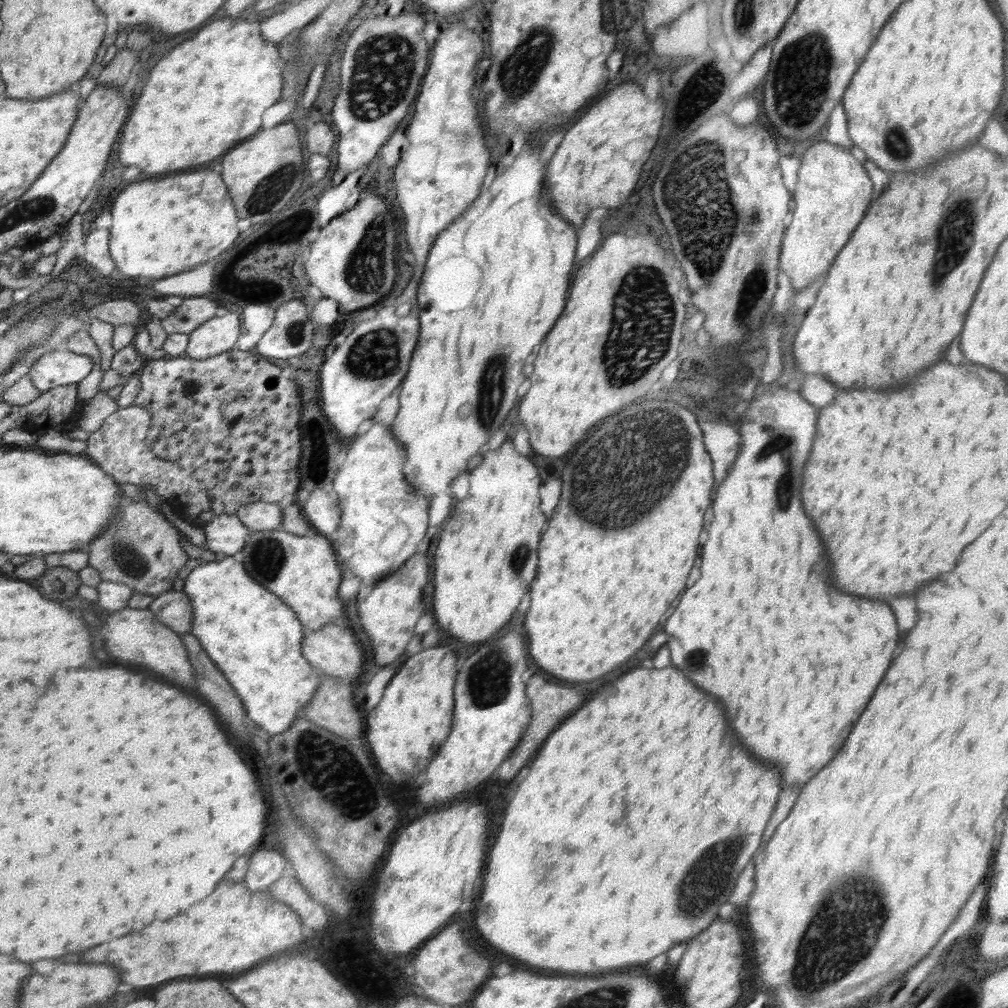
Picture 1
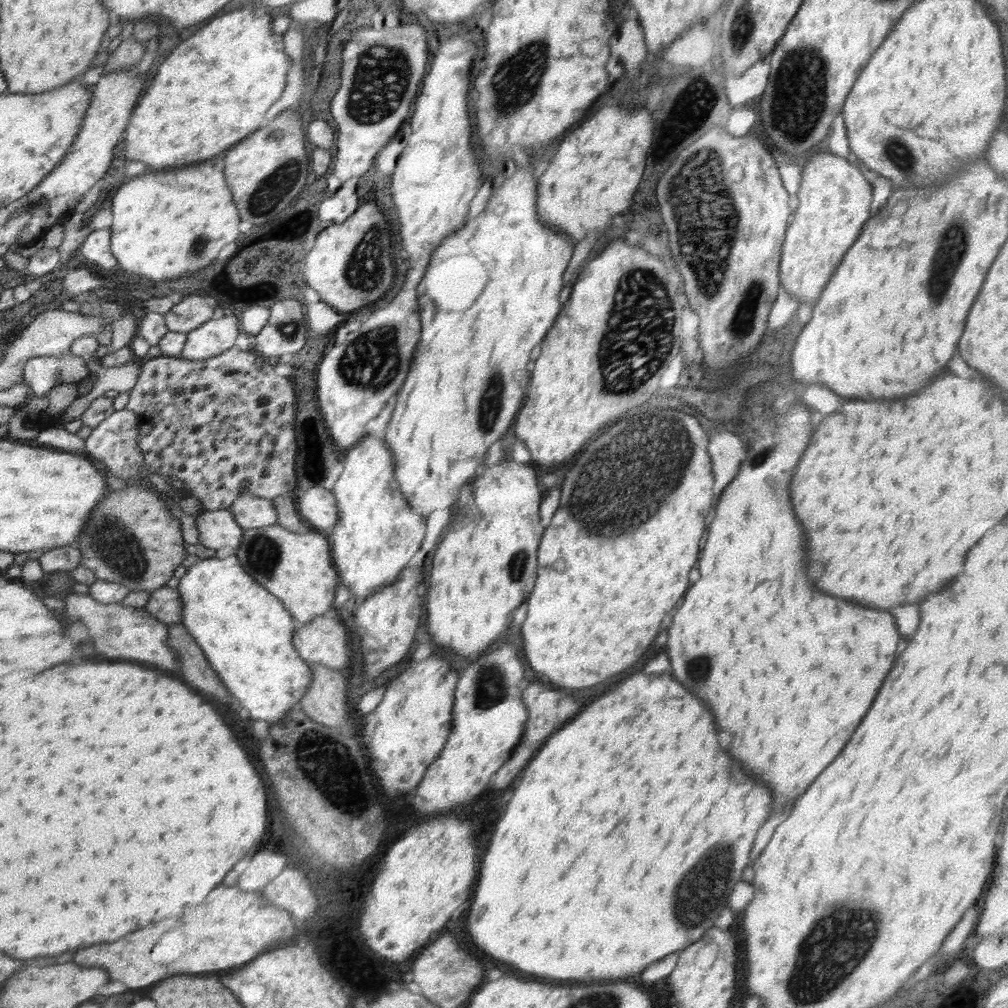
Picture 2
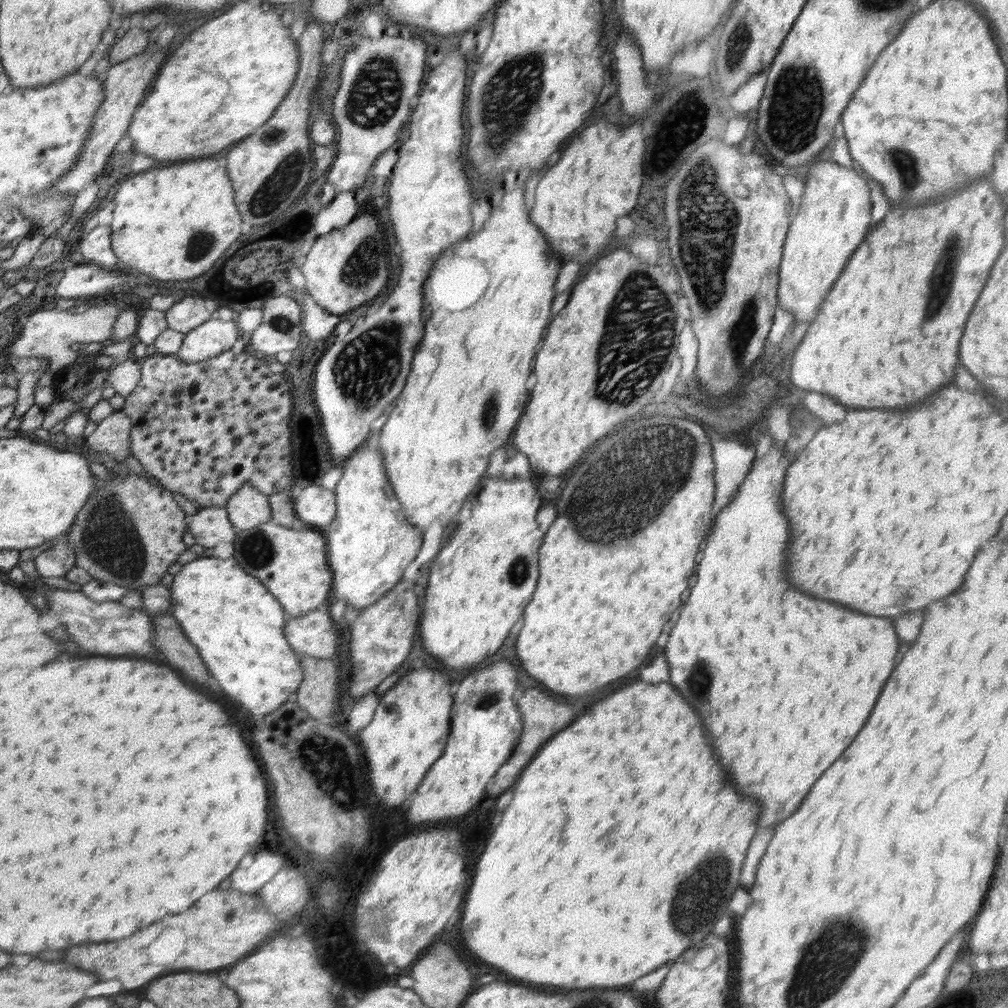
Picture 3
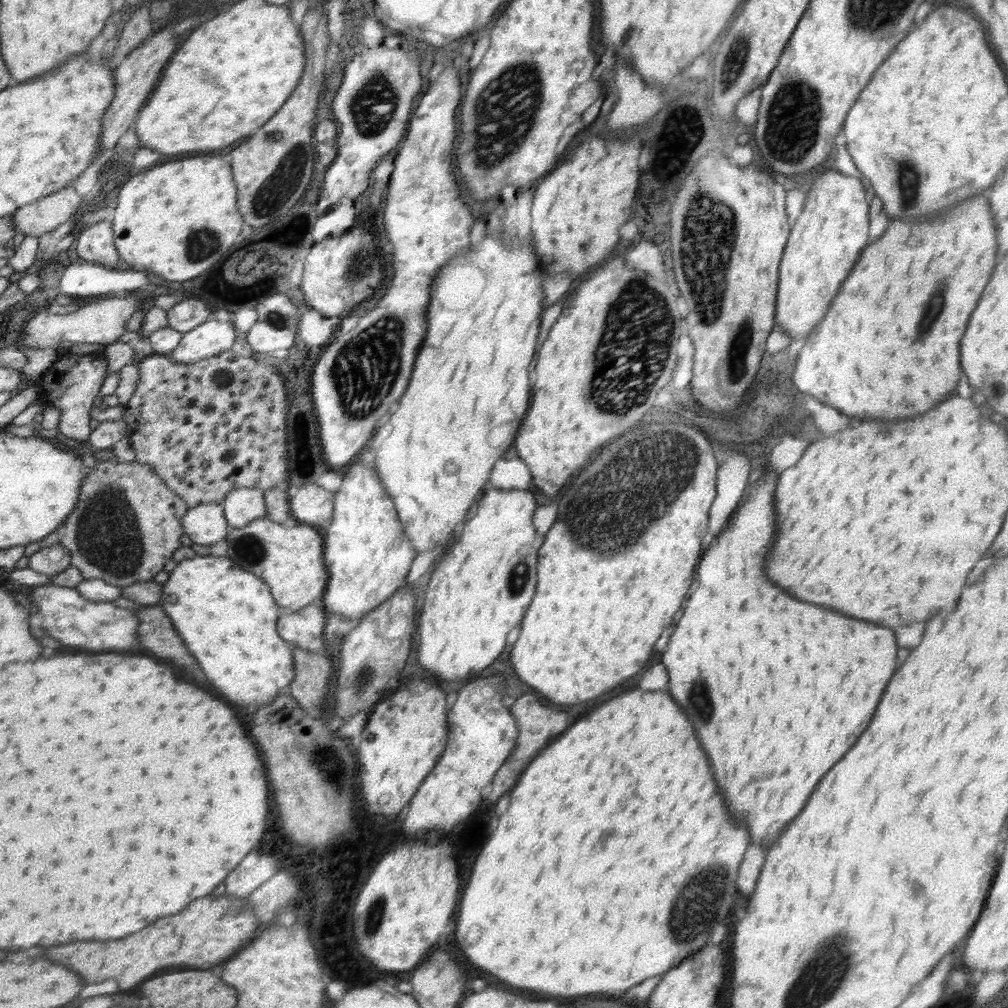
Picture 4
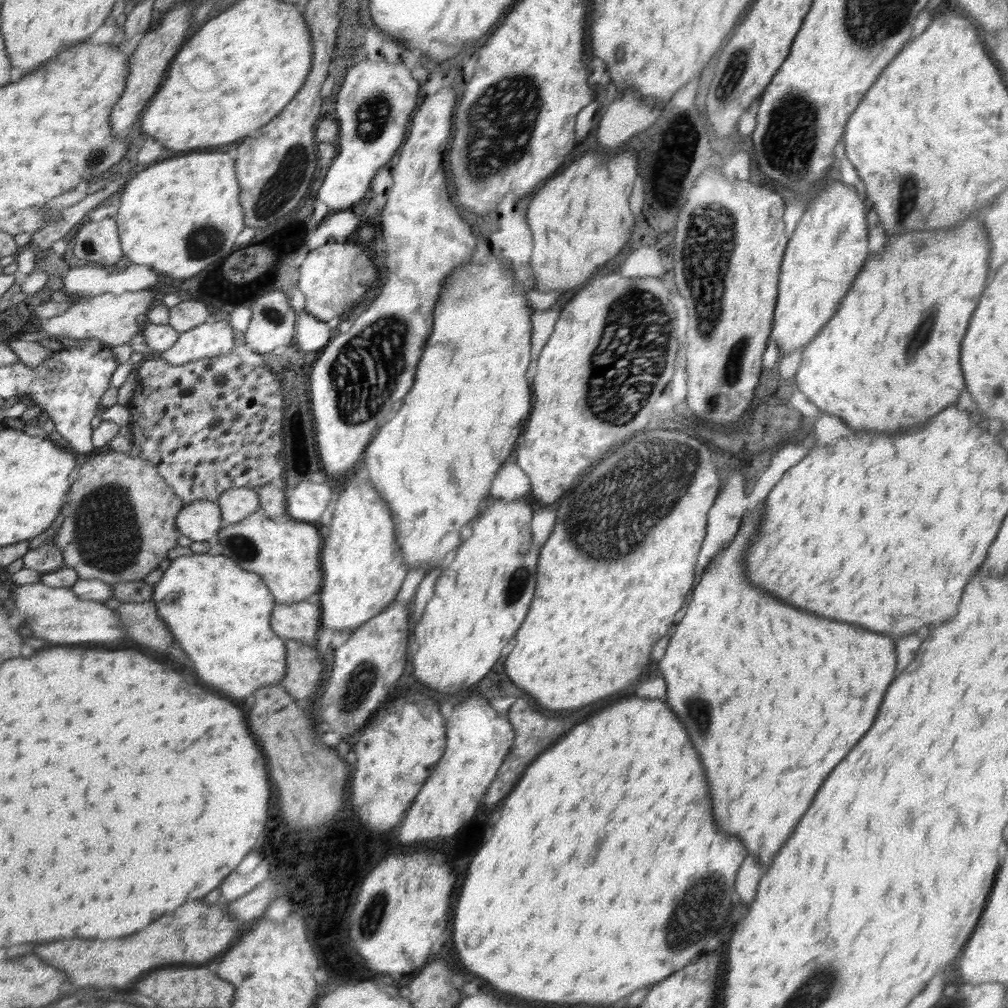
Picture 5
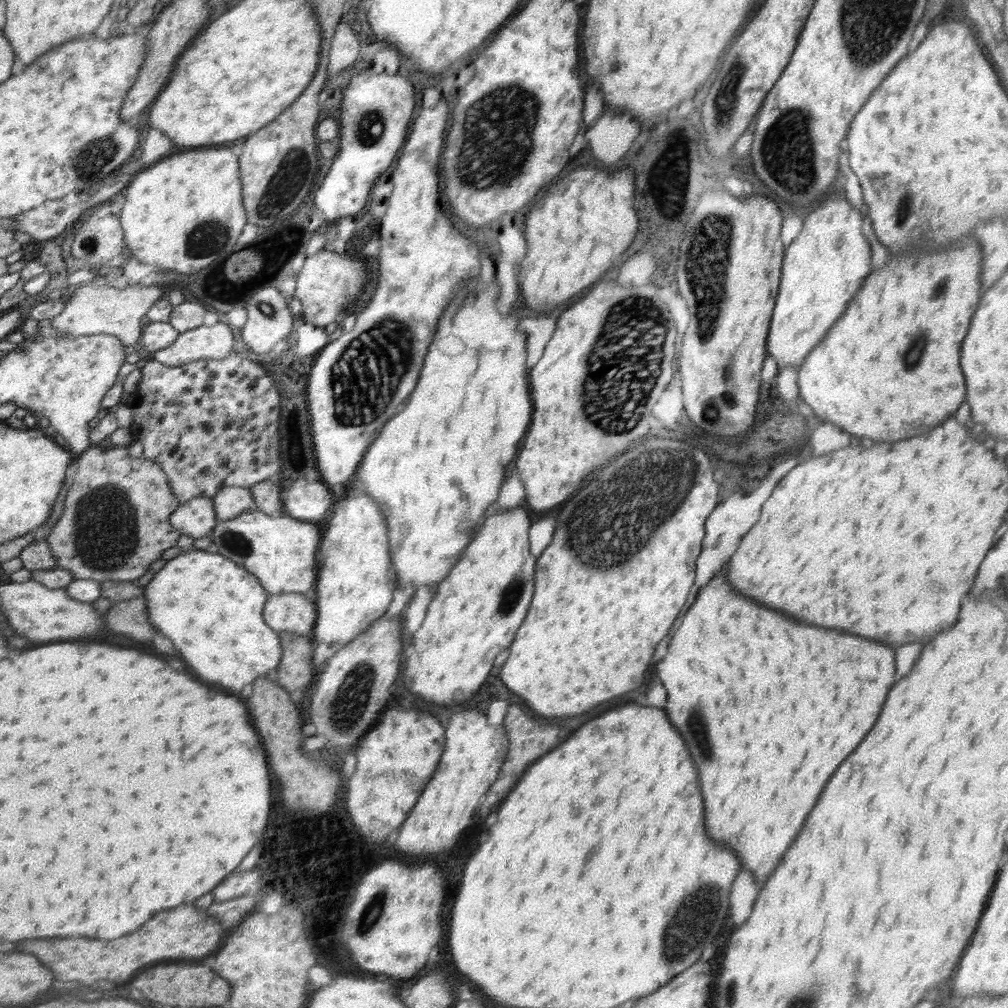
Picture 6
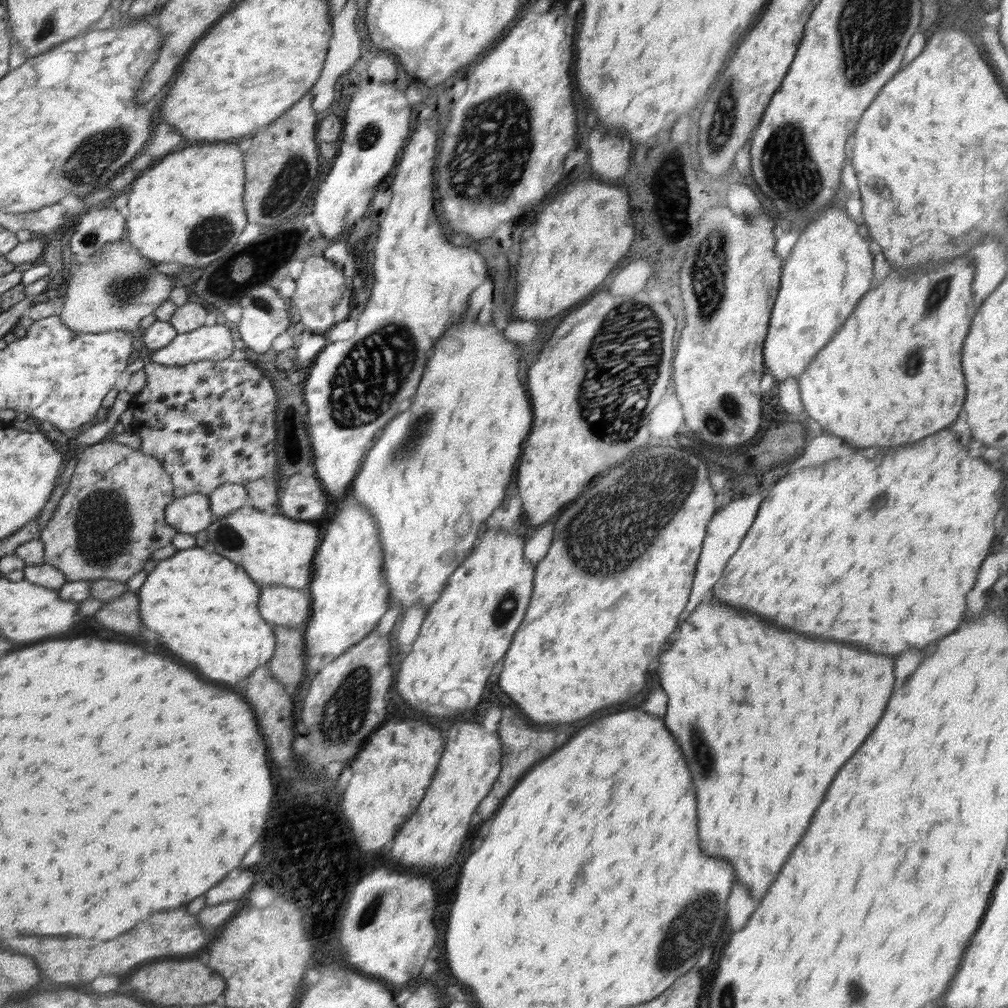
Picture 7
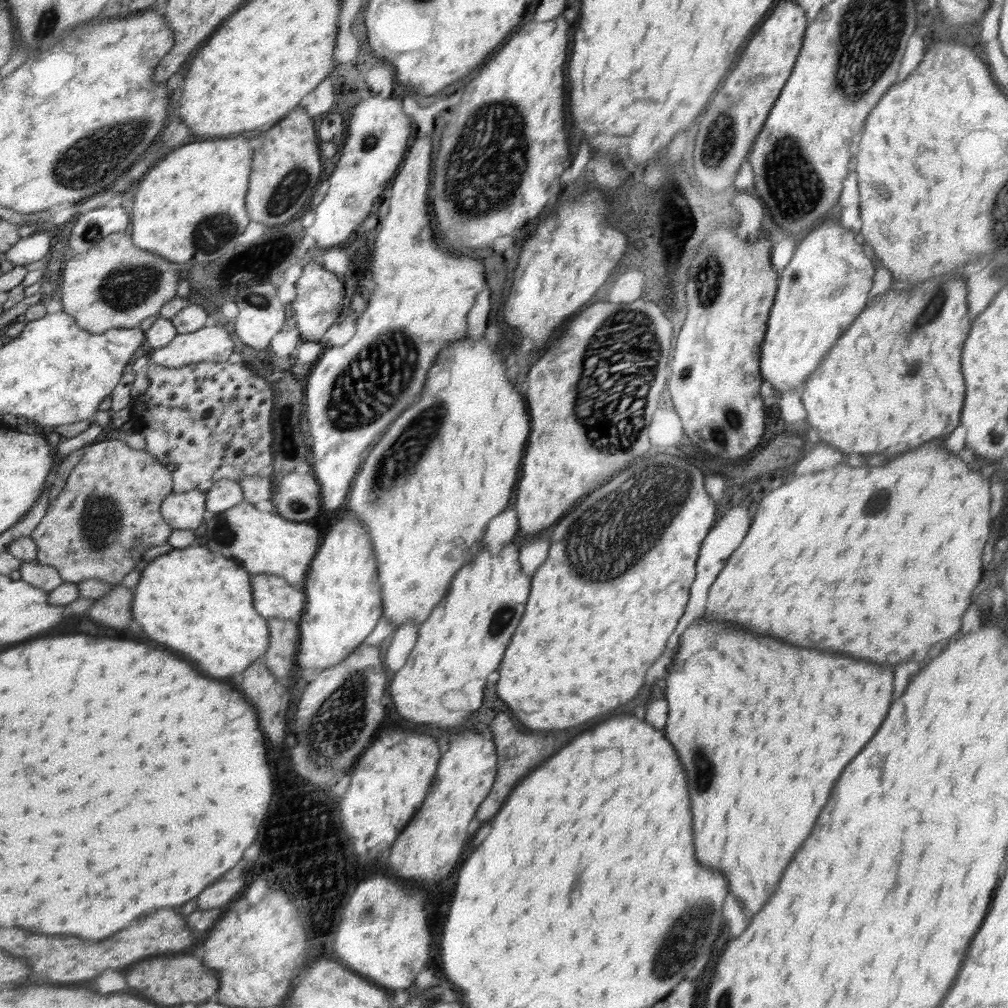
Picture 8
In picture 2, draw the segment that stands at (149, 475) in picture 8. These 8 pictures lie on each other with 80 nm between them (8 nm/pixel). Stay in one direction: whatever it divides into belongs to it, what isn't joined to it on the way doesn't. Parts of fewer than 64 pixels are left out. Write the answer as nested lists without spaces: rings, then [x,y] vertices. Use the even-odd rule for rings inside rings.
[[[142,485],[127,486],[124,490],[111,491],[97,508],[94,508],[88,526],[76,540],[77,549],[82,552],[80,566],[94,572],[96,578],[118,583],[132,591],[150,591],[164,588],[174,568],[184,560],[186,550],[182,542],[180,522],[170,516],[166,504],[158,498],[158,492]]]

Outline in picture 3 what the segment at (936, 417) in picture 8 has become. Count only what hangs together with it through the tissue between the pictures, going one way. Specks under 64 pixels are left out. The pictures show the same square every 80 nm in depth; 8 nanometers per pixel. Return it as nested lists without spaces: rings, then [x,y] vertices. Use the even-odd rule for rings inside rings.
[[[982,176],[978,182],[974,182],[966,190],[938,204],[930,204],[916,210],[910,210],[909,206],[903,204],[890,206],[890,211],[887,212],[884,220],[880,221],[876,227],[872,226],[862,244],[858,245],[833,288],[825,296],[816,318],[809,323],[802,342],[795,348],[792,365],[788,371],[795,391],[804,393],[813,390],[820,394],[827,394],[850,408],[912,408],[924,402],[930,394],[938,392],[948,382],[952,382],[956,360],[958,360],[958,342],[962,338],[966,321],[989,279],[993,264],[1004,248],[1006,211],[1003,196],[990,188],[990,176]]]

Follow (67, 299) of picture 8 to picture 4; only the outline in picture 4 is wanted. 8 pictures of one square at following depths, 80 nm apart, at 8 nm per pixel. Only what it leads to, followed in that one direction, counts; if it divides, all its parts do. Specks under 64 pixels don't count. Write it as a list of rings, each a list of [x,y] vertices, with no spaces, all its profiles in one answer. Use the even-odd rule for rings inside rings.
[[[144,292],[139,297],[135,297],[125,293],[124,295],[116,295],[114,298],[96,300],[82,306],[75,304],[71,309],[60,315],[36,312],[36,316],[24,324],[23,331],[26,333],[26,337],[20,347],[51,348],[55,350],[58,358],[62,358],[69,355],[68,346],[76,342],[114,344],[118,342],[118,338],[122,334],[126,334],[127,321],[140,310],[143,294]],[[58,347],[63,349],[60,354],[56,351]]]

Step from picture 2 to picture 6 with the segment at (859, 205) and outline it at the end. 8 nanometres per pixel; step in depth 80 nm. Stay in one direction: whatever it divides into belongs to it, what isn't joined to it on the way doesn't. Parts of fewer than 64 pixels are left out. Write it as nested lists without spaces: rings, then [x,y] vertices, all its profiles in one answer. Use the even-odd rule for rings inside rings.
[[[840,195],[826,196],[822,206],[814,212],[804,214],[801,233],[790,243],[783,256],[779,293],[771,316],[766,343],[766,354],[783,366],[798,366],[804,362],[807,354],[821,342],[834,323],[844,314],[848,303],[860,291],[866,277],[873,270],[871,265],[870,243],[862,233],[864,210],[852,209],[849,200]]]

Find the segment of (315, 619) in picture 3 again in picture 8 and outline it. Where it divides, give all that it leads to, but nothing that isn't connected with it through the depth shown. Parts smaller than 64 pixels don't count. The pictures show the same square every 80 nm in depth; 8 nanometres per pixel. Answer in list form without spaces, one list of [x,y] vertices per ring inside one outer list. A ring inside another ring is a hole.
[[[251,575],[254,607],[264,618],[300,620],[306,604],[303,583],[291,585],[278,575]]]

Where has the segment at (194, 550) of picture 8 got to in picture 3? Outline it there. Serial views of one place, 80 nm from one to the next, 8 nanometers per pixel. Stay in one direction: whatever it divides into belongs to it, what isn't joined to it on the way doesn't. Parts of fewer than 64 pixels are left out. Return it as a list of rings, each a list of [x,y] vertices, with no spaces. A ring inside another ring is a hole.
[[[198,557],[182,565],[182,569],[173,576],[169,601],[171,614],[180,623],[189,641],[200,650],[201,658],[210,668],[210,674],[214,674],[218,686],[228,696],[236,698],[240,706],[244,706],[246,714],[266,716],[283,702],[294,698],[304,675],[299,664],[300,655],[293,650],[283,633],[288,615],[262,581],[247,572],[238,560],[233,557],[226,560]]]

